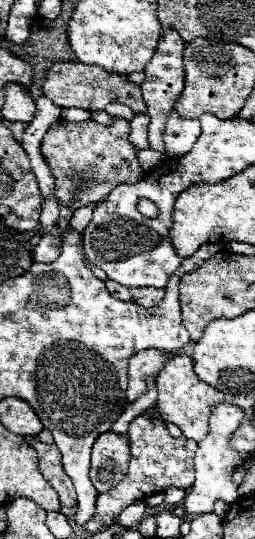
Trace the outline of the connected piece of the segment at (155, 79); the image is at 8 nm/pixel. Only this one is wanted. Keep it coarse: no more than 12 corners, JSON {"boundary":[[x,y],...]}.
{"boundary":[[168,32],[146,64],[142,96],[148,144],[164,152],[162,130],[184,86],[184,40]]}

